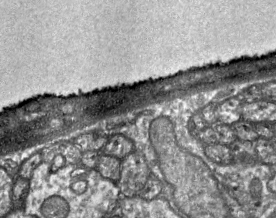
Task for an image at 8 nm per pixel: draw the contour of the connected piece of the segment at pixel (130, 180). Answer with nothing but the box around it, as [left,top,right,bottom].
[116,154,151,197]

